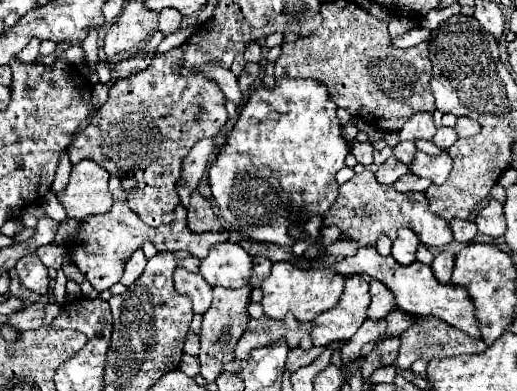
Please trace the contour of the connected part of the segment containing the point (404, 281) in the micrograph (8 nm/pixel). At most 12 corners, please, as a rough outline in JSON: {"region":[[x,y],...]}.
{"region":[[361,247],[335,265],[391,289],[397,307],[439,317],[481,339],[463,285],[441,283],[431,267],[407,267]]}

